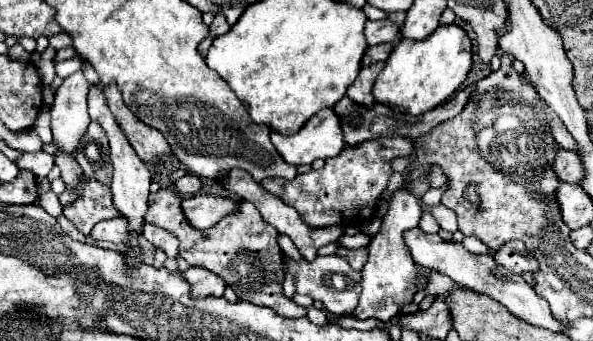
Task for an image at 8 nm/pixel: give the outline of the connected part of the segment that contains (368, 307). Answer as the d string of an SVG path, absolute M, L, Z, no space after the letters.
M400 188L390 200L390 208L388 208L386 216L382 218L380 232L376 236L372 236L372 240L370 240L368 262L362 268L360 306L356 306L352 316L360 318L360 320L376 318L376 320L388 322L388 320L392 320L394 314L398 314L402 310L402 306L412 304L412 298L418 292L420 276L418 276L416 264L412 262L412 256L408 254L402 234L404 234L404 230L416 228L420 222L420 216L422 216L422 210L420 210L418 198L412 196L410 192L406 192L404 188Z

